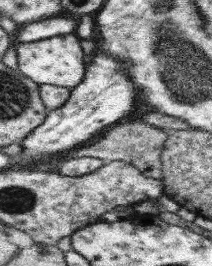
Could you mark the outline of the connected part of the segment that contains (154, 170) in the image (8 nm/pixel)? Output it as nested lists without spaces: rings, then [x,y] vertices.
[[[135,121],[110,125],[105,131],[102,131],[102,135],[99,140],[93,142],[91,145],[73,148],[65,152],[64,157],[61,159],[58,157],[56,159],[56,163],[57,161],[68,160],[79,156],[99,158],[105,162],[119,160],[131,164],[131,166],[137,168],[137,171],[141,172],[145,177],[160,179],[160,175],[162,174],[160,153],[167,138],[165,131],[157,129],[152,125],[144,124],[141,121]]]

